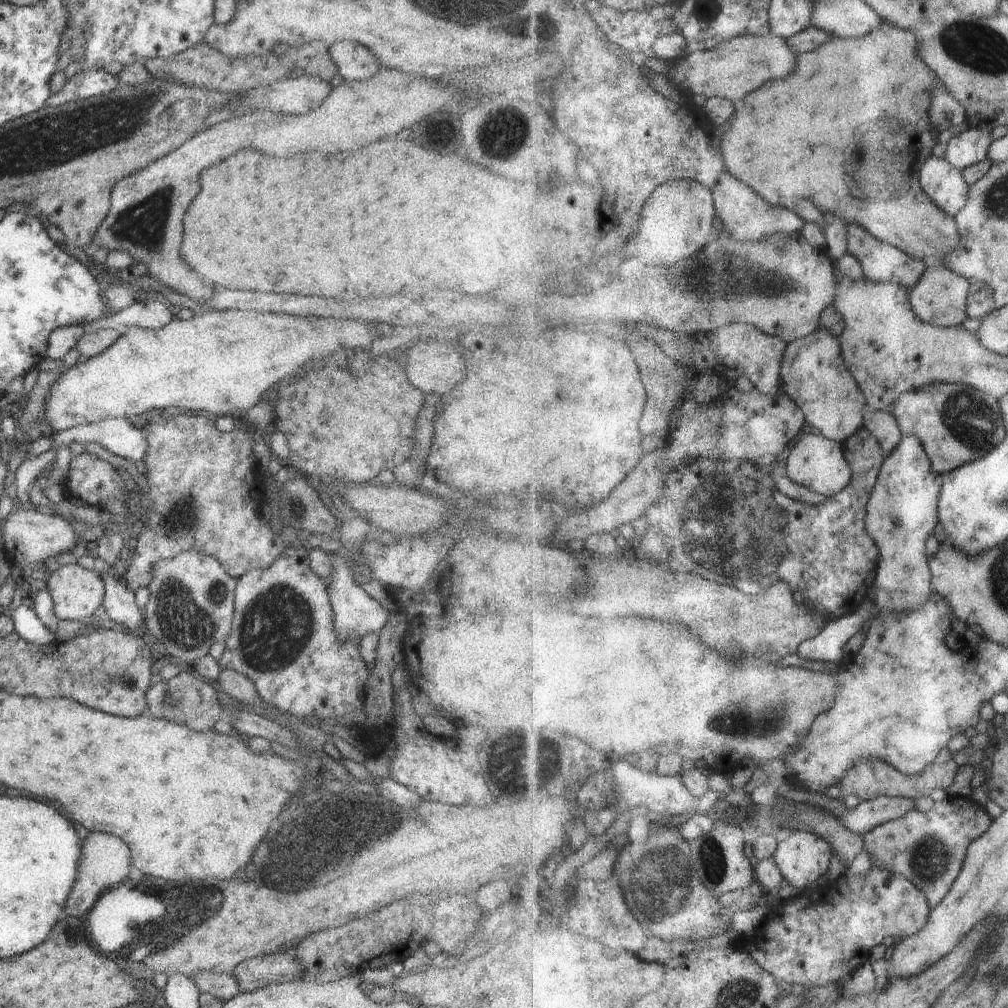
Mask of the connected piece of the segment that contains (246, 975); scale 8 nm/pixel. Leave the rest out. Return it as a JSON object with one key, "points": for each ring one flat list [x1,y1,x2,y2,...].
{"points":[[294,951,280,952,276,954,256,957,244,962,241,962,233,972,236,977,240,993,254,992,260,990,270,984,282,984,285,981,292,981,302,977,302,968,304,961,300,961,294,954]]}

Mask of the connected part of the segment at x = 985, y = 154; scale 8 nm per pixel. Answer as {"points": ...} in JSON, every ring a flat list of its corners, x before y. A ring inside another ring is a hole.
{"points":[[971,127,956,135,949,143,946,157,954,166,964,170,989,158,994,144,992,130]]}

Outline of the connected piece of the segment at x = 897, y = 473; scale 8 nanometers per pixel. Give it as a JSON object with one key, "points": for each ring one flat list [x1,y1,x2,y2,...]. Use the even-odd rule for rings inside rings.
{"points":[[905,436,900,442,900,446,887,456,882,472,878,477,878,484,870,499,867,527,870,536,878,543,880,548,880,561,878,568,878,578,875,582,878,590,877,604,881,612,920,612,933,594,933,570,928,560,928,540,934,536,934,530,940,524,938,516,938,504,942,496,942,486,944,486,942,474,936,474,932,470,932,460,928,456,928,451,924,448,920,438,916,436]]}

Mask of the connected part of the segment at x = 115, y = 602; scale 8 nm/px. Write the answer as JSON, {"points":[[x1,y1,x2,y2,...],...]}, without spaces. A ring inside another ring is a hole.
{"points":[[102,572,99,575,104,582,104,608,106,616,116,623,122,624,131,633,141,634,148,638,145,627,145,618,141,609,138,608,134,593,122,586,120,580,112,572]]}

